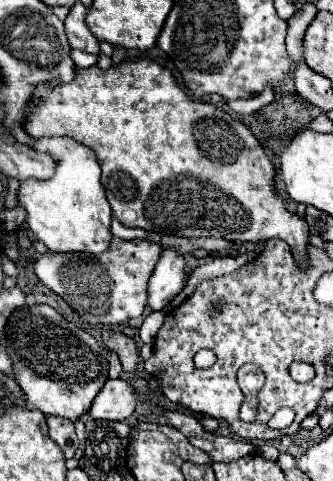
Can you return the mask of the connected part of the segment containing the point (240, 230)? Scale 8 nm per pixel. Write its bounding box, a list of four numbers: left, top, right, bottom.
[25,60,309,264]

